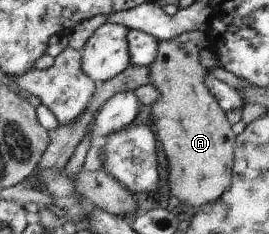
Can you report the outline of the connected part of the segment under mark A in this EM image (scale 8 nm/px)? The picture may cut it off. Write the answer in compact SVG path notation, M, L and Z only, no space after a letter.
M183 30L182 34L171 41L158 41L157 59L149 65L150 84L161 93L157 101L151 105L153 114L153 131L169 160L169 189L181 203L199 211L203 205L215 203L231 186L234 163L235 139L232 126L228 123L226 112L221 109L217 99L205 85L208 70L201 66L199 52L207 49L207 37L203 30Z

